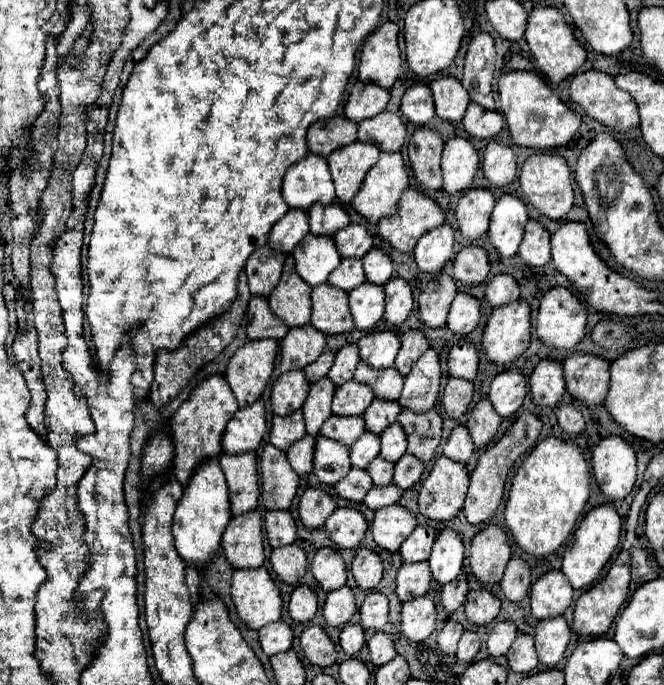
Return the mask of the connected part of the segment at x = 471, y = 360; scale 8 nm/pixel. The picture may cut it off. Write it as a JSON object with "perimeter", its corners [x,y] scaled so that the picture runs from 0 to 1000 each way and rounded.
{"perimeter":[[[693,495],[675,518],[675,545],[681,550],[714,553],[720,542],[720,509],[714,501]]]}

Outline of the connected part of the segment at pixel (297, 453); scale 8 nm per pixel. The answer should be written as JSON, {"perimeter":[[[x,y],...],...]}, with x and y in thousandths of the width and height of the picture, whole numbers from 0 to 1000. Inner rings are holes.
{"perimeter":[[[458,635],[452,644],[446,644],[446,650],[440,650],[440,655],[431,658],[437,679],[440,679],[440,685],[449,693],[458,693],[458,691],[467,691],[470,688],[473,650],[476,650],[476,638]]]}

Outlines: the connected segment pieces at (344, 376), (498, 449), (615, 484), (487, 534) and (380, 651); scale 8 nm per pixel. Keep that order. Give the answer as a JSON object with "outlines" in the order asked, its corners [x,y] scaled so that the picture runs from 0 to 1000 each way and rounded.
{"outlines":[[[[536,501],[533,504],[518,504],[506,515],[506,527],[503,527],[500,539],[494,542],[494,550],[509,565],[509,562],[515,562],[515,559],[521,559],[524,553],[533,550],[533,542],[536,542],[539,530],[542,530],[542,515],[536,509]]],[[[786,600],[774,612],[774,618],[765,623],[759,638],[750,647],[744,647],[741,653],[735,653],[732,658],[726,658],[726,664],[720,667],[717,685],[708,693],[708,711],[705,711],[705,726],[702,726],[702,737],[699,737],[705,764],[720,766],[720,764],[738,761],[738,755],[744,752],[747,740],[753,737],[753,731],[759,726],[759,708],[762,708],[762,696],[765,696],[768,685],[774,682],[774,676],[783,664],[789,664],[792,658],[798,658],[807,650],[813,629],[816,629],[813,606],[801,603],[801,600]]],[[[919,635],[895,653],[892,685],[919,731],[940,728],[952,720],[958,702],[958,658],[934,635]]],[[[732,766],[711,784],[708,834],[729,854],[753,851],[768,813],[771,813],[768,790],[756,769]]],[[[566,924],[554,936],[554,947],[557,947],[557,959],[560,959],[563,971],[578,971],[581,965],[587,965],[596,956],[593,933],[584,924]]]]}

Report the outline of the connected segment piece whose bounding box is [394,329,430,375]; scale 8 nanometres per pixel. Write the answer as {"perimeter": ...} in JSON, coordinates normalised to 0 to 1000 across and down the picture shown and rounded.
{"perimeter":[[[617,480],[605,489],[605,507],[599,512],[599,521],[596,521],[596,539],[605,545],[605,547],[614,547],[620,533],[627,530],[627,524],[633,524],[639,518],[639,512],[645,512],[648,501],[642,495],[642,489],[633,483],[633,480]]]}

